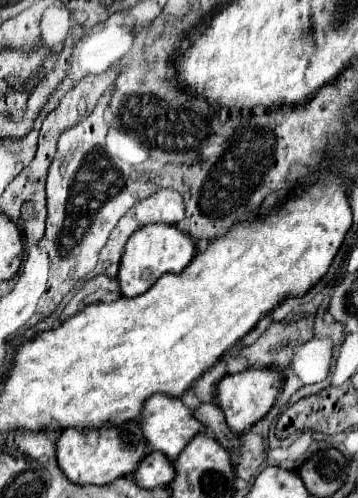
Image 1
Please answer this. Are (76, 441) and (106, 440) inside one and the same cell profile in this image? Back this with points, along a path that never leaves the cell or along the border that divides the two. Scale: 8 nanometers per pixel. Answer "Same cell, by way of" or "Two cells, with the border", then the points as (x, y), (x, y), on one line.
Same cell, by way of (91, 460), (99, 451)

